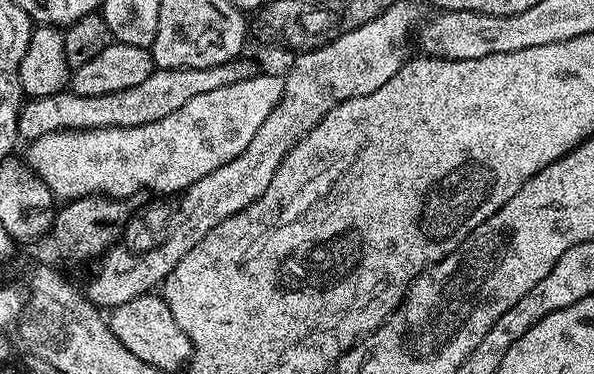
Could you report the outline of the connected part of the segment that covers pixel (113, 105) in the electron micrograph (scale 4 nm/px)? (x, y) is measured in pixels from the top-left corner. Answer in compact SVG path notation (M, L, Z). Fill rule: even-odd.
M247 57L219 64L218 67L198 67L197 69L157 69L153 68L142 83L126 87L126 91L114 91L110 95L78 95L71 91L61 91L45 97L25 100L18 115L17 134L31 143L42 135L67 129L101 129L102 127L142 127L142 123L158 123L166 115L174 115L178 107L190 103L198 95L218 91L220 87L232 83L245 82L259 76L260 67Z

